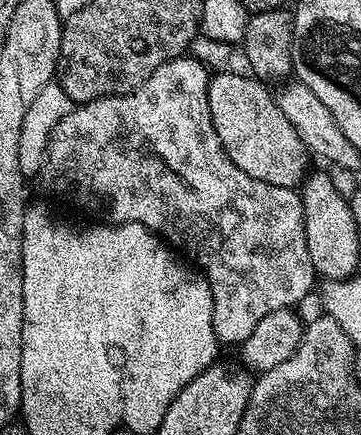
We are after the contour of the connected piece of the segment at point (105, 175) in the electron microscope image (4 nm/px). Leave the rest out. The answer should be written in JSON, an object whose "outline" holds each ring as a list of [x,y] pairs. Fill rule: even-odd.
{"outline":[[[182,55],[173,58],[172,61],[163,63],[152,75],[141,84],[138,89],[129,93],[122,93],[120,97],[100,97],[94,101],[78,104],[51,131],[49,142],[45,144],[45,160],[39,174],[61,197],[74,201],[81,209],[87,212],[101,223],[122,225],[123,223],[139,223],[156,233],[162,241],[168,243],[174,250],[186,253],[189,257],[197,260],[196,268],[200,270],[209,283],[209,290],[213,296],[213,326],[218,342],[236,346],[245,341],[251,331],[255,331],[255,323],[271,311],[279,311],[297,304],[313,289],[315,274],[311,255],[307,255],[307,239],[305,238],[305,220],[303,219],[303,207],[301,206],[301,194],[297,189],[287,187],[275,187],[263,183],[259,179],[251,179],[223,151],[219,143],[219,135],[215,135],[215,127],[211,123],[211,111],[207,103],[207,91],[211,73],[206,66],[202,65],[191,55]]]}

